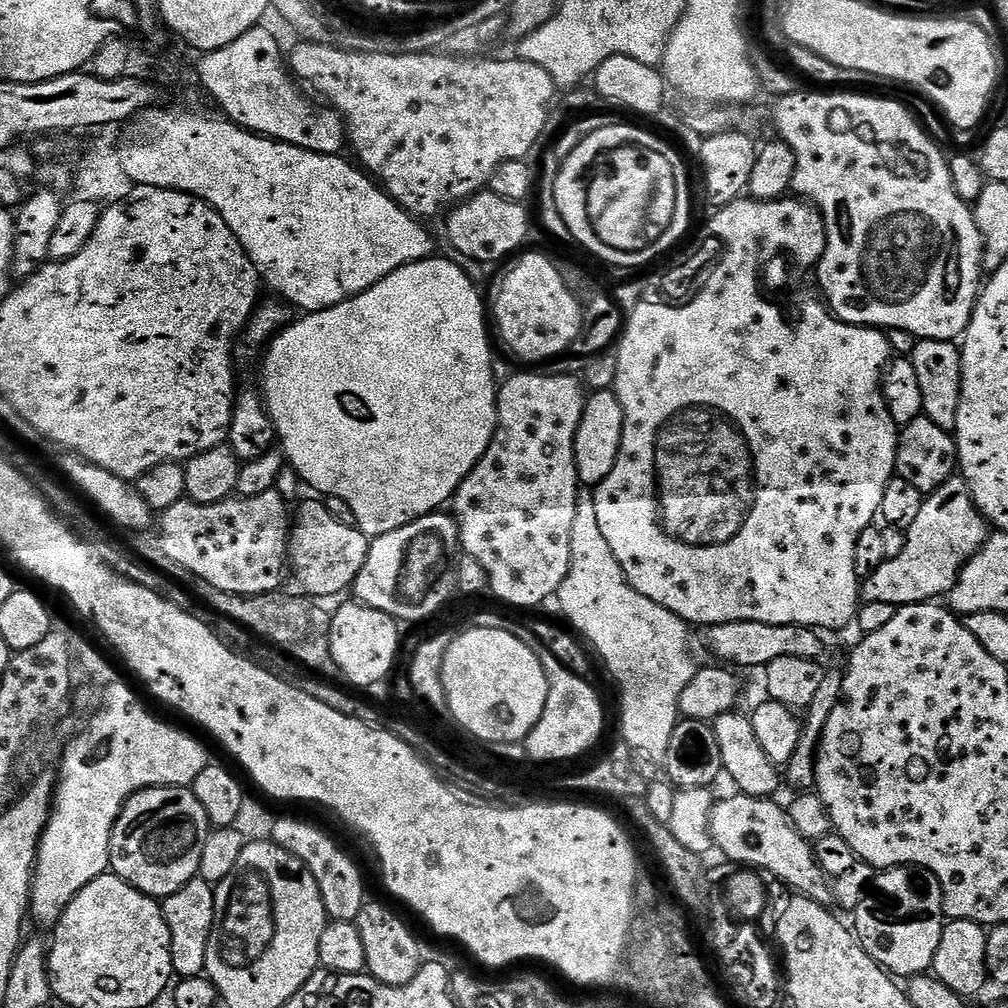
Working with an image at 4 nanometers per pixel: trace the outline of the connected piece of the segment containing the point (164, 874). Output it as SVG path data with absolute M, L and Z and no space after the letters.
M191 787L144 788L141 792L136 792L126 803L124 803L124 809L120 812L120 817L116 819L116 824L112 827L109 854L111 871L115 873L115 875L121 876L130 886L134 886L140 892L145 892L147 896L163 898L170 894L174 894L178 890L182 890L182 886L186 886L186 882L197 879L200 871L200 863L202 862L202 850L206 847L206 838L208 837L209 831L210 825L206 818L206 810L202 810L202 802L198 802L198 798L193 794Z

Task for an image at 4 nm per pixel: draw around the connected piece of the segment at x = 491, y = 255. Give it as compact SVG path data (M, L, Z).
M491 190L476 193L447 213L448 244L462 250L479 264L492 266L495 260L504 260L511 252L519 253L528 236L528 212L524 204L510 202Z

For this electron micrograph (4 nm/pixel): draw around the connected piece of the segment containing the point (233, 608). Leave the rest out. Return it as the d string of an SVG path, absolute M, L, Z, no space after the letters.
M176 568L174 574L177 582L185 584L202 603L209 604L226 619L249 628L254 635L269 640L274 647L281 648L288 656L293 656L297 660L293 661L303 666L309 673L320 678L332 678L337 675L334 654L330 654L328 645L332 612L320 605L323 603L304 594L291 596L290 593L284 592L285 590L267 592L261 596L239 596L218 590L218 586L210 586L210 582L198 578L198 574L188 572L185 568Z

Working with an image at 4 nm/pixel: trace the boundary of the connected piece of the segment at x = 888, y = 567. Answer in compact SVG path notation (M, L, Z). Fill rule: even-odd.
M952 476L938 490L927 493L918 518L906 529L906 546L893 560L884 560L874 574L863 577L860 599L863 603L890 602L897 606L927 604L947 597L960 572L990 535L984 515L978 511L963 476Z

